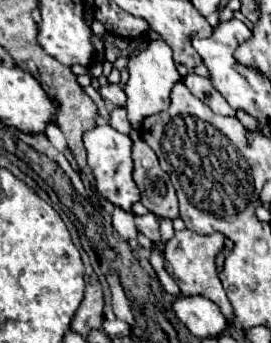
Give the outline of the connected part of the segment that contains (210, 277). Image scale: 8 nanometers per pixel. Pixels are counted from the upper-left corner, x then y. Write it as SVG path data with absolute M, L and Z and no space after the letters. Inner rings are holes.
M191 230L175 232L175 238L169 240L165 246L165 264L167 264L169 274L177 280L181 294L185 294L185 296L193 296L193 294L207 296L209 300L213 300L221 308L225 318L229 322L233 322L233 308L231 308L231 302L224 293L222 282L219 282L219 276L215 270L215 260L213 260L215 254L219 250L223 250L223 240L225 240L225 236L219 232L209 234L209 236L201 236L201 234L195 234Z

